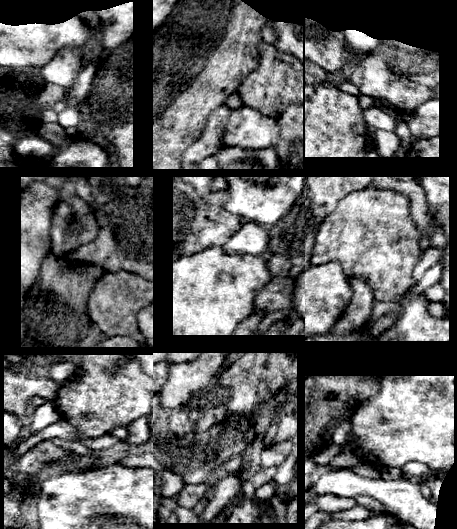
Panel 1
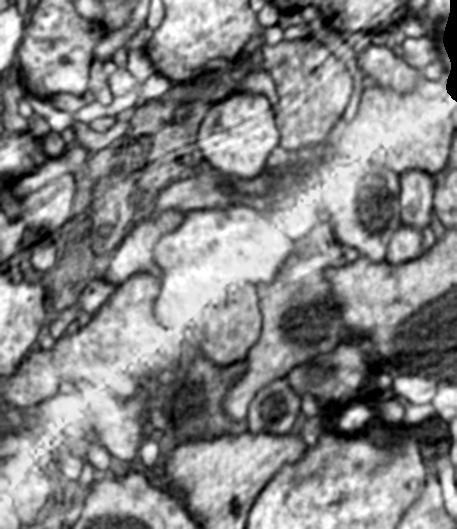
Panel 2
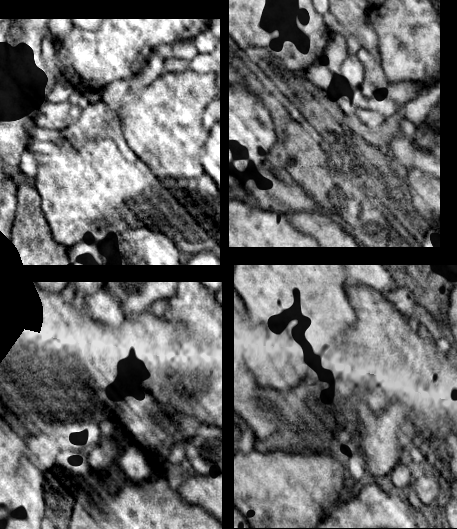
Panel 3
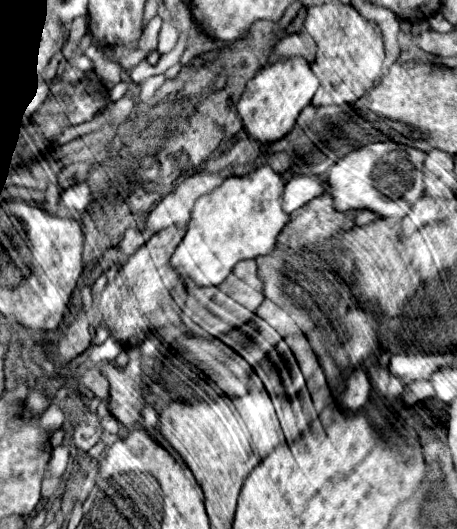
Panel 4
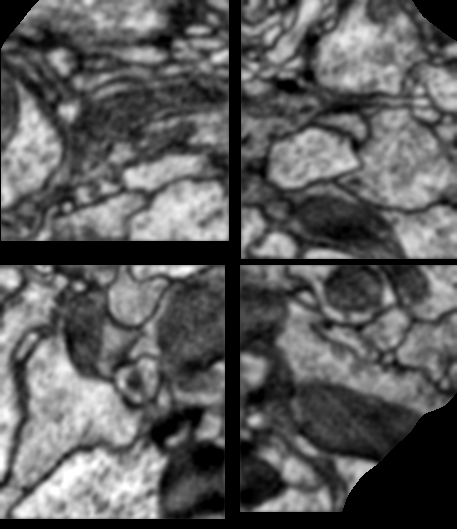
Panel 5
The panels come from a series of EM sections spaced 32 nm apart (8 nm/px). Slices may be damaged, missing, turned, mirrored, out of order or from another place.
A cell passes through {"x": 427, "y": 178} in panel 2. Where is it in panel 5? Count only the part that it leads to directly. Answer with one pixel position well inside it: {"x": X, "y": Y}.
{"x": 389, "y": 330}

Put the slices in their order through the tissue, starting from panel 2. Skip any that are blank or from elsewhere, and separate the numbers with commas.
2, 3, 4, 1, 5

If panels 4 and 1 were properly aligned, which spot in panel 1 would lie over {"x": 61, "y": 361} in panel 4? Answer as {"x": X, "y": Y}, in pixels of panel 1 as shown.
{"x": 12, "y": 470}

